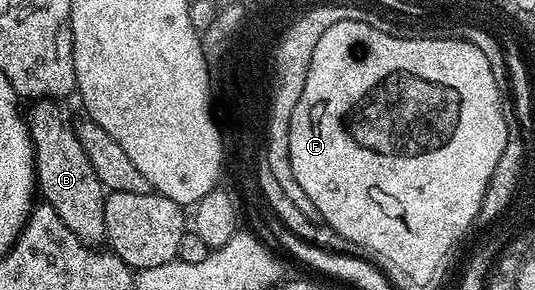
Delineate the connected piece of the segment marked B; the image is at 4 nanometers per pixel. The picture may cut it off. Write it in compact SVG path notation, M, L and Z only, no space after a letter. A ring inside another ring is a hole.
M40 99L31 107L34 108L30 115L28 111L28 126L34 146L34 177L41 198L60 213L60 221L64 221L64 225L68 225L80 241L91 245L105 244L104 205L107 192L80 145L77 130L66 124L57 102Z

